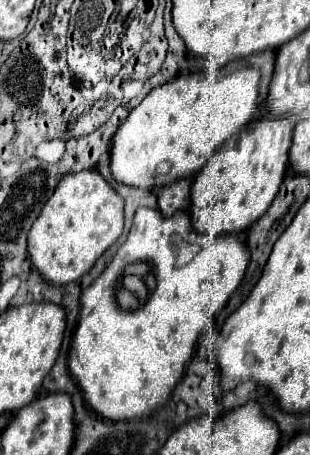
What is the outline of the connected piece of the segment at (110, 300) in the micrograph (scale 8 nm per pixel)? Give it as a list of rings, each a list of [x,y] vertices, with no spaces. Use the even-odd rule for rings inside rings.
[[[139,208],[135,212],[135,218],[133,218],[133,226],[129,230],[129,236],[125,240],[125,244],[119,248],[119,252],[113,256],[111,264],[103,270],[103,274],[89,286],[83,290],[83,296],[81,296],[81,316],[79,316],[79,326],[77,326],[77,332],[75,332],[75,338],[73,338],[73,346],[71,346],[71,352],[69,352],[69,370],[71,374],[77,378],[83,394],[85,394],[85,400],[89,402],[89,406],[103,418],[111,418],[111,420],[123,420],[123,418],[141,418],[141,416],[149,416],[153,410],[157,410],[159,406],[163,406],[167,402],[167,398],[171,396],[171,390],[175,388],[175,384],[181,380],[183,372],[185,372],[185,364],[189,362],[193,350],[195,350],[195,342],[201,334],[201,330],[205,328],[205,324],[227,304],[229,296],[237,290],[239,282],[243,280],[245,276],[245,270],[249,266],[249,250],[243,242],[235,240],[233,236],[209,236],[209,234],[199,234],[193,230],[191,226],[191,220],[189,216],[183,212],[183,210],[177,210],[173,216],[163,216],[159,210],[153,210],[153,208]],[[171,234],[179,234],[179,236],[187,236],[189,242],[195,242],[201,246],[201,252],[197,256],[193,256],[193,260],[189,264],[185,264],[183,268],[175,268],[173,260],[177,258],[177,248],[173,246],[171,242]]]

